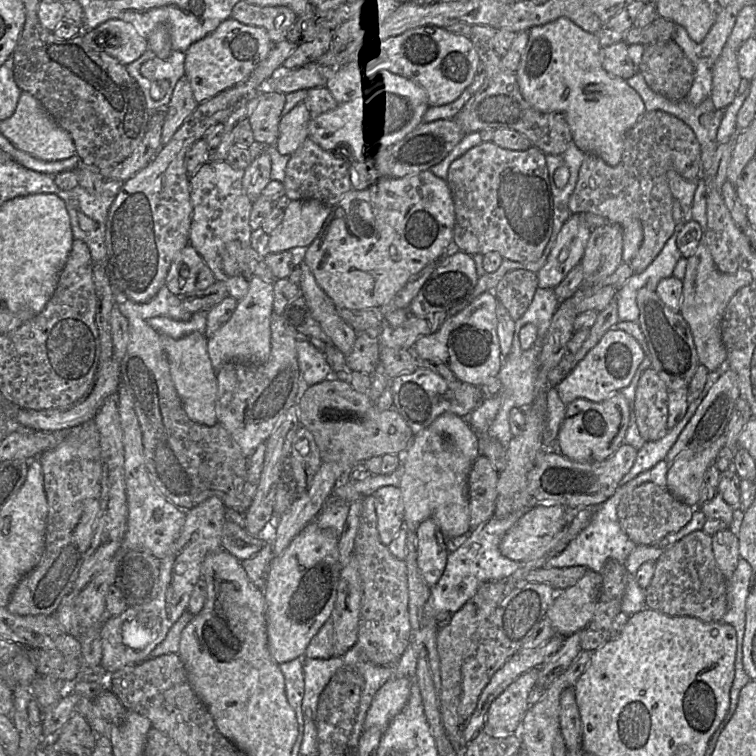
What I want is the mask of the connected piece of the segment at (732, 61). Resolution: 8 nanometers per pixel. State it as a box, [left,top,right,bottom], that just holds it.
[710,44,742,110]

